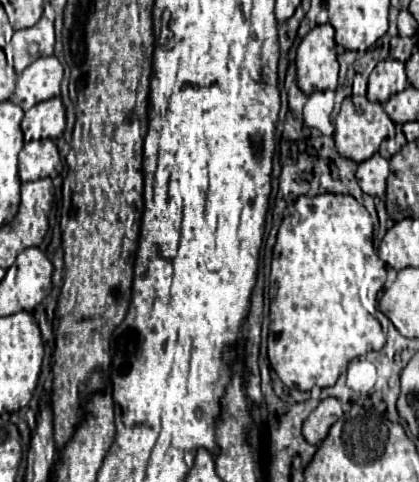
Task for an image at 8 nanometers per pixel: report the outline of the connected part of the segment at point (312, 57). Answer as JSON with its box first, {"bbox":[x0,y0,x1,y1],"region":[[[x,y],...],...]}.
{"bbox":[297,22,339,94],"region":[[[327,22],[311,28],[297,48],[297,84],[305,94],[335,90],[339,62],[335,52],[335,28]]]}

